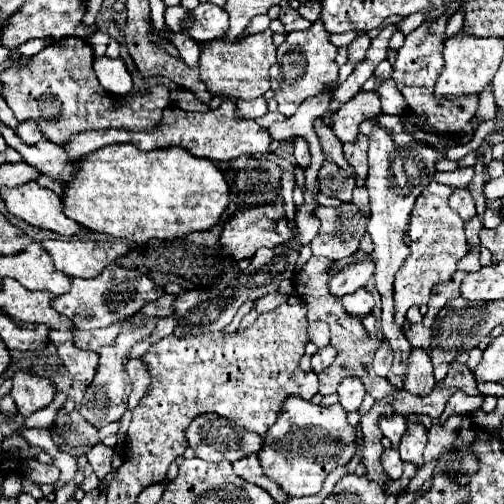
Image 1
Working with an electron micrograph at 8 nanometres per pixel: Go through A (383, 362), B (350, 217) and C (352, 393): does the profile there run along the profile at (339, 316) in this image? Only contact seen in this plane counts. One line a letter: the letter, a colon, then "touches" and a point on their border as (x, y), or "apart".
A: touches (372, 362)
B: touches (324, 256)
C: touches (352, 376)

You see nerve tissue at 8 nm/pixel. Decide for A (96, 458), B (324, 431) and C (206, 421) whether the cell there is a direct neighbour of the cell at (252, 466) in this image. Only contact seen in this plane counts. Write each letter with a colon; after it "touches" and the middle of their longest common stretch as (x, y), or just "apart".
A: apart
B: touches (276, 484)
C: touches (243, 455)

